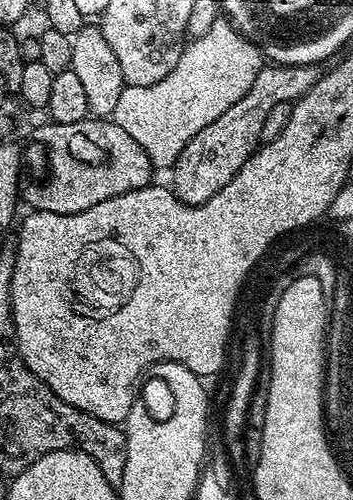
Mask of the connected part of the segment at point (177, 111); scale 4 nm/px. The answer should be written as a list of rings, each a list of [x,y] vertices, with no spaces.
[[[185,46],[174,71],[150,87],[125,85],[118,107],[114,107],[111,120],[115,121],[152,161],[157,170],[171,170],[178,155],[202,127],[207,127],[242,99],[252,89],[253,73],[218,73],[218,61],[200,61],[200,49]]]

